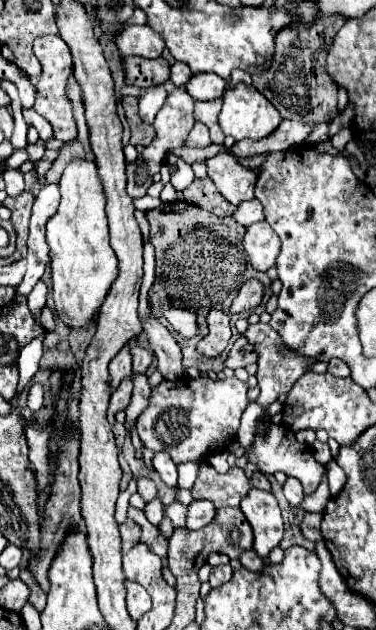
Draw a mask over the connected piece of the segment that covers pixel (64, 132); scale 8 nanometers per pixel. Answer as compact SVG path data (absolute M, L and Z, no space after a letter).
M44 35L44 37L38 37L34 41L34 53L42 65L42 75L30 77L30 83L36 89L34 109L50 121L50 125L54 127L56 139L60 139L60 141L76 139L78 131L76 131L76 121L74 121L74 109L72 109L72 103L66 95L66 81L72 75L72 67L74 67L70 47L58 35Z

